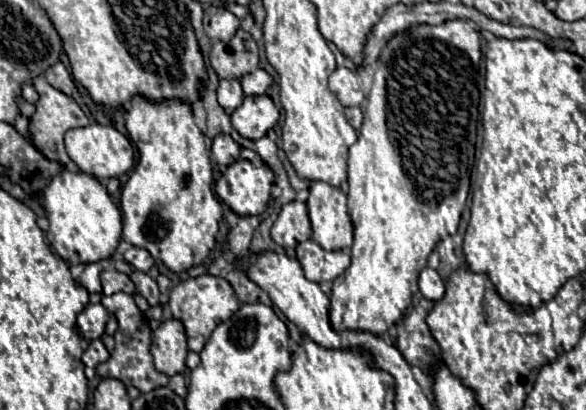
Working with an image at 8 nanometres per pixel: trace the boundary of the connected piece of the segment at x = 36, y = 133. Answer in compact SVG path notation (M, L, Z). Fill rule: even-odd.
M37 77L35 85L33 85L39 93L39 101L35 105L35 115L31 117L29 121L29 133L31 133L31 139L33 139L33 145L51 161L57 161L59 165L67 167L67 169L77 169L77 165L71 161L71 157L67 155L65 151L65 143L63 143L63 135L73 129L73 127L85 127L89 125L89 119L87 115L83 113L83 109L71 99L67 97L65 93L53 89L43 77Z

